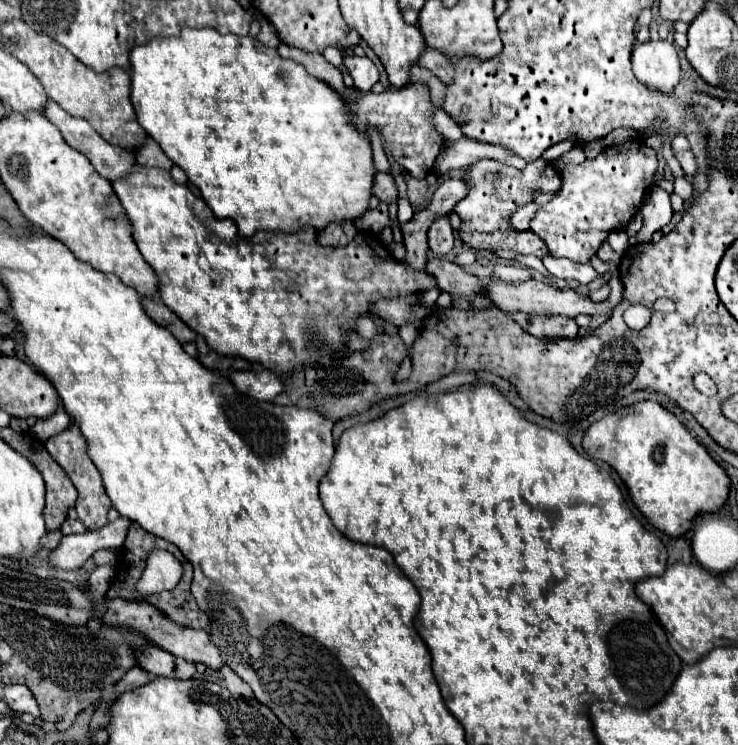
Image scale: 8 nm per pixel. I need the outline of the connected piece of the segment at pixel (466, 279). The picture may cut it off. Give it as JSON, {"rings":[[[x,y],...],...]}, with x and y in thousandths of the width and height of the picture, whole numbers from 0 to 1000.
{"rings":[[[593,344],[580,346],[577,365],[583,370],[591,370],[588,376],[593,387],[607,392],[610,397],[634,400],[637,395],[653,395],[653,379],[645,370],[629,365],[621,354],[607,352],[604,346],[593,346]]]}

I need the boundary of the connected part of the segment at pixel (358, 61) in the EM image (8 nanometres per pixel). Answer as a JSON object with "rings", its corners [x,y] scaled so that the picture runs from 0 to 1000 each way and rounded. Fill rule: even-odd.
{"rings":[[[469,75],[466,78],[466,89],[472,91],[472,97],[474,97],[477,107],[480,107],[480,115],[485,121],[491,121],[491,123],[504,121],[504,115],[515,107],[512,91],[496,75],[491,75],[491,78],[485,78],[485,75]]]}

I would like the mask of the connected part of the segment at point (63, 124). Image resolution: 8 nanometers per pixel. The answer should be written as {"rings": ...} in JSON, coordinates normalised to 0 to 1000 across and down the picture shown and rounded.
{"rings":[[[65,134],[65,137],[62,137],[60,153],[62,153],[62,158],[65,158],[65,161],[84,177],[87,188],[89,188],[98,199],[103,199],[106,204],[111,204],[111,207],[119,209],[119,215],[125,217],[125,223],[127,223],[141,239],[157,242],[157,239],[171,236],[171,231],[176,231],[176,223],[182,220],[182,209],[179,209],[173,201],[163,199],[163,196],[146,193],[146,191],[144,191],[144,188],[141,188],[141,185],[138,185],[122,166],[119,166],[119,161],[95,156],[95,153],[92,153],[89,148],[84,148],[73,134]]]}

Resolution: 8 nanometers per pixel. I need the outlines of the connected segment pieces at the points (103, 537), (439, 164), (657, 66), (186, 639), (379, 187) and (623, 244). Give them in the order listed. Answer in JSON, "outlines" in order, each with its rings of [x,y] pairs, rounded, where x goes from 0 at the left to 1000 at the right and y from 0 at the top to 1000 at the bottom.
{"outlines":[[[[160,695],[133,711],[87,719],[84,730],[68,744],[68,757],[84,765],[100,765],[108,762],[133,738],[157,741],[168,730],[173,706],[173,695]]],[[[623,185],[618,191],[607,191],[602,193],[602,199],[596,201],[591,217],[588,217],[588,231],[593,236],[607,234],[610,228],[621,228],[621,226],[631,226],[640,220],[640,215],[650,215],[650,212],[675,212],[680,217],[694,220],[696,226],[710,223],[710,217],[699,209],[694,209],[694,204],[686,204],[675,196],[664,196],[664,193],[653,193],[637,185]]],[[[878,54],[862,59],[856,70],[856,94],[867,110],[911,123],[921,107],[921,83],[916,64],[902,54]]],[[[165,803],[157,805],[146,805],[146,821],[138,827],[141,838],[165,838],[165,840],[176,840],[184,848],[198,851],[198,856],[203,856],[211,867],[222,870],[225,875],[249,883],[255,889],[274,889],[282,897],[287,897],[290,902],[298,902],[304,894],[304,883],[298,870],[290,867],[290,862],[285,859],[285,851],[279,846],[260,846],[260,843],[247,843],[241,838],[230,838],[230,832],[225,832],[214,819],[203,816],[203,811],[198,808],[171,808]]],[[[509,231],[504,260],[518,271],[534,271],[539,266],[539,255],[537,255],[531,236],[520,234],[520,231]]],[[[832,309],[832,311],[827,311],[827,317],[824,317],[824,328],[829,330],[832,338],[843,341],[843,338],[851,333],[851,314],[848,314],[846,309]]]]}

